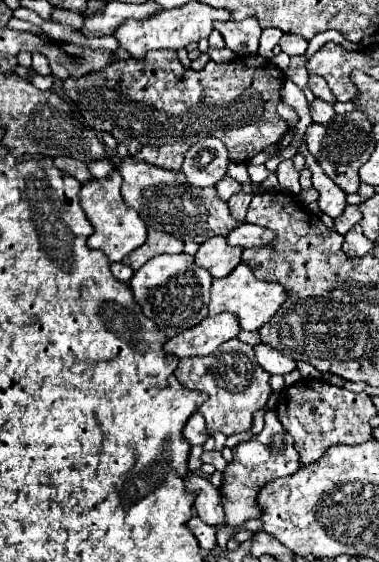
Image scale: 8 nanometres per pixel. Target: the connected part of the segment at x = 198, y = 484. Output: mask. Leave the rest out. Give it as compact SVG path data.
M186 475L186 487L188 491L196 493L196 511L198 517L210 525L210 527L222 527L226 525L224 521L224 509L220 505L220 491L214 489L214 485L198 475Z

